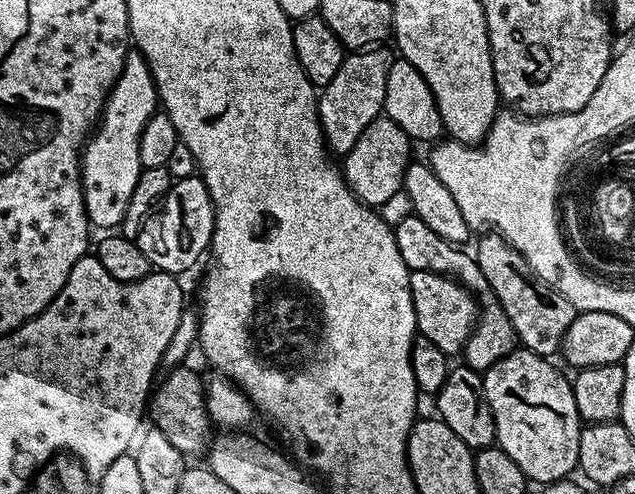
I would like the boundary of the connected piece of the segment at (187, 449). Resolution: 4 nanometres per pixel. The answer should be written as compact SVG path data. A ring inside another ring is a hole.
M179 365L165 373L167 375L161 376L148 400L149 422L151 419L154 422L151 423L153 430L164 433L164 437L168 437L168 441L172 441L172 445L176 445L182 455L193 457L201 451L203 454L212 439L212 420L206 408L204 379L201 379L190 365Z

